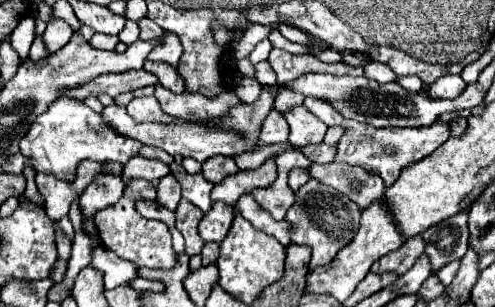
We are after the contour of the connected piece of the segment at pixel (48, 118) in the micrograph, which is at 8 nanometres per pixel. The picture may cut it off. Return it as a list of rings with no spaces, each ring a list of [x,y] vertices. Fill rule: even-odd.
[[[62,96],[50,104],[42,116],[36,118],[26,136],[20,140],[20,152],[32,158],[36,172],[54,174],[58,180],[72,182],[78,164],[84,160],[114,160],[126,164],[126,160],[134,156],[134,140],[128,136],[118,136],[118,132],[114,132],[114,128],[102,120],[102,114],[90,110],[84,102],[66,100],[66,96]]]

